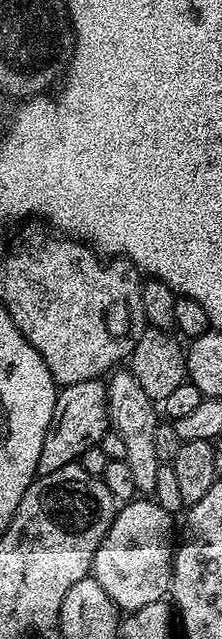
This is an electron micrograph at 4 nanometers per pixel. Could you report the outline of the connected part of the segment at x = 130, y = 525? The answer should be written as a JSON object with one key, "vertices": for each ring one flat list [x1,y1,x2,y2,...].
{"vertices":[[136,497,130,503,124,503,115,512,109,533,101,541,91,566,93,577,109,593,120,612,126,613,141,609,141,605,153,605,168,594,171,586,171,568,173,566,173,543,171,547,172,512,166,511,160,503,151,497]]}

